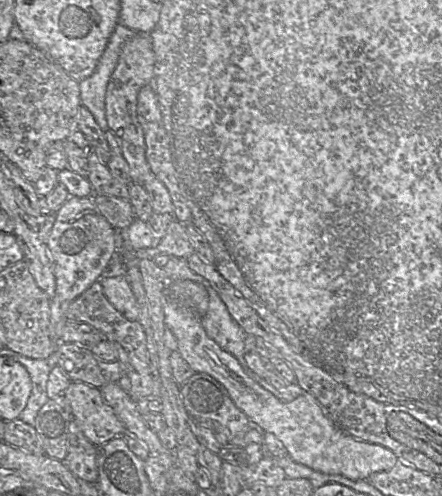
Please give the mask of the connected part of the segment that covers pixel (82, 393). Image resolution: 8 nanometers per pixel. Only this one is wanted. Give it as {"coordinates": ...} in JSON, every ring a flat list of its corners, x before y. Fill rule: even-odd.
{"coordinates":[[72,382,62,395,70,403,78,428,93,444,100,446,125,433,123,423,104,401,100,388]]}

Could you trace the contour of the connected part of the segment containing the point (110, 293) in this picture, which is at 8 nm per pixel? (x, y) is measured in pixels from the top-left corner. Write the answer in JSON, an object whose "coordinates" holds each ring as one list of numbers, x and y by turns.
{"coordinates":[[112,276,99,281,103,293,121,314,128,320,138,320,140,309,126,276]]}

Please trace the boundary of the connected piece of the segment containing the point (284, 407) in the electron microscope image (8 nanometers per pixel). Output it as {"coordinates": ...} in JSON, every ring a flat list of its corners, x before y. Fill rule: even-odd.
{"coordinates":[[167,297,164,303,165,325,177,340,177,351,189,366,196,372,211,375,227,389,235,405,266,432,273,433,284,445,288,456,295,462,304,464,316,471,326,474,339,474,351,480,366,480,371,474,391,469,398,457,390,449,359,440,341,429,325,412,314,395,304,392,291,401,283,401,264,388,259,382,247,374,240,361,229,352,223,350,211,339,202,327,199,315,191,308]]}

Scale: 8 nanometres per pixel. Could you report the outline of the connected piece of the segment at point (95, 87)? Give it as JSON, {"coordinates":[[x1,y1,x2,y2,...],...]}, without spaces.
{"coordinates":[[118,24,111,34,106,48,94,72,79,81,81,107,87,108,99,126,107,131,105,95,110,76,117,64,122,47,137,32]]}

